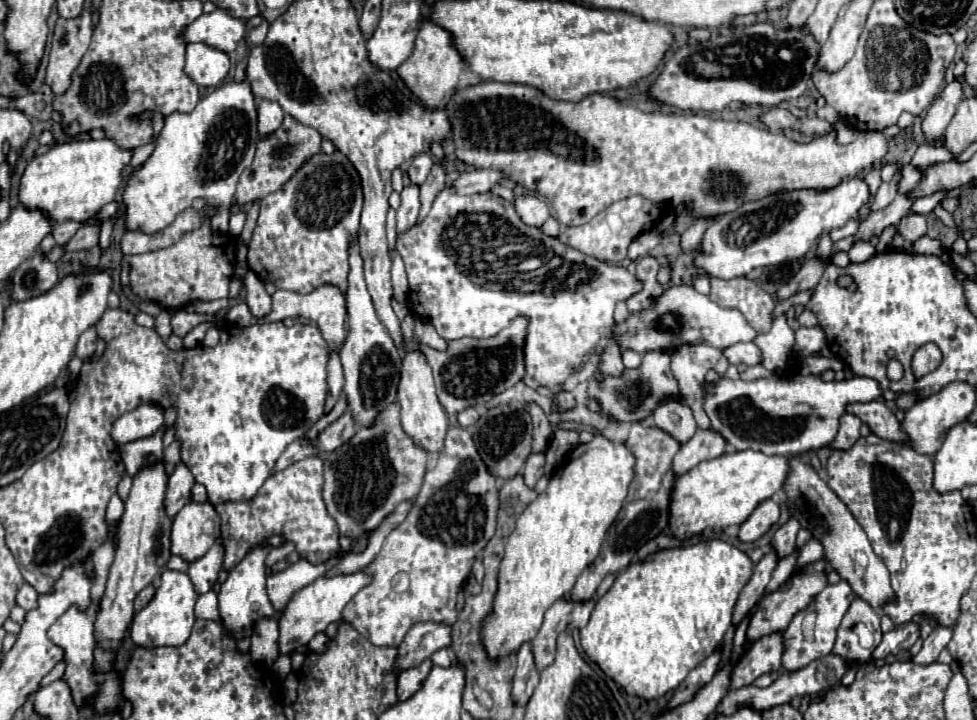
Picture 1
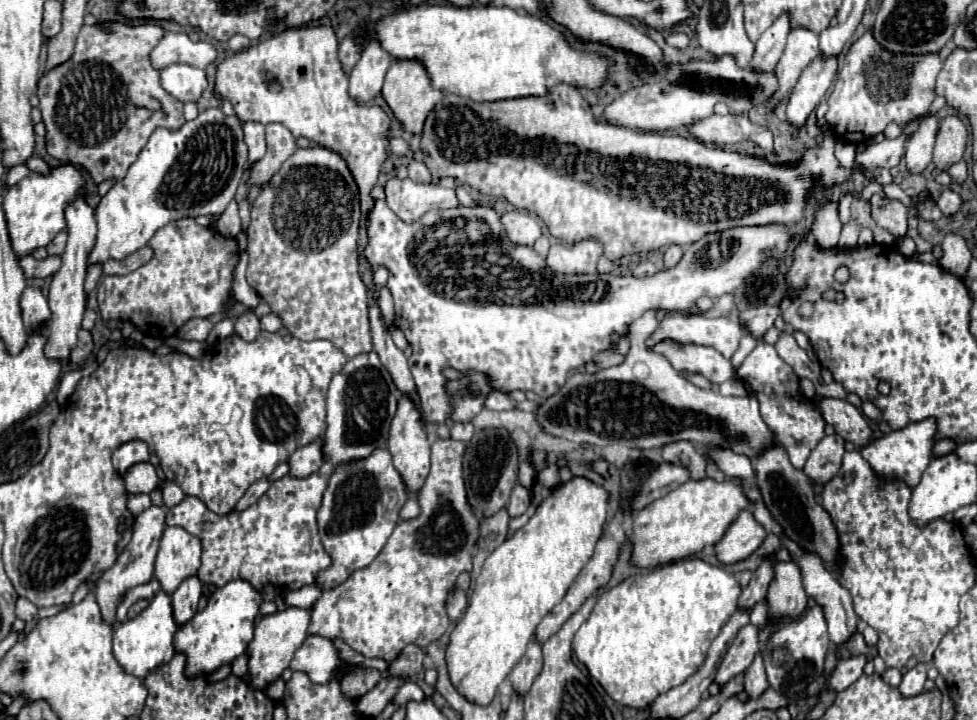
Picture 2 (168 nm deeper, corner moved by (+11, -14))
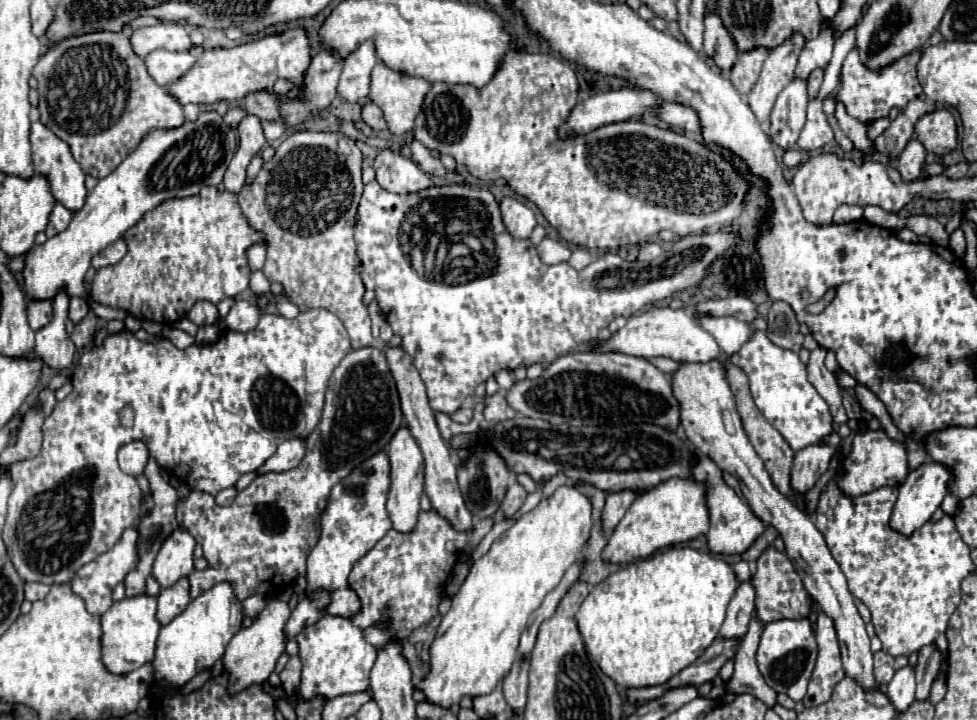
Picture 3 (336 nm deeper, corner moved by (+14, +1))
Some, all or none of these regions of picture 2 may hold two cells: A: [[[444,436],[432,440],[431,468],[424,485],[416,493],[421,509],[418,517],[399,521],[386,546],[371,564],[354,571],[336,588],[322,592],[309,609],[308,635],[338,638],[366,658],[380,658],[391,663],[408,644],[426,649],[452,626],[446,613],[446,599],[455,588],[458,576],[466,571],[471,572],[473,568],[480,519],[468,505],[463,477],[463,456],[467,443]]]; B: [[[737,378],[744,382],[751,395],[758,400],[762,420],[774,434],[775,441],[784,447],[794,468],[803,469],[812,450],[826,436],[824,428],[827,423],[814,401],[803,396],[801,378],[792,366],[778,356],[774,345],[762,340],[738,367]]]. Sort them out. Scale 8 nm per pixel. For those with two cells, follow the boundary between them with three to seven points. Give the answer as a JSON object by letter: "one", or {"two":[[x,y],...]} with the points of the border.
{"A":"one","B":"one"}

